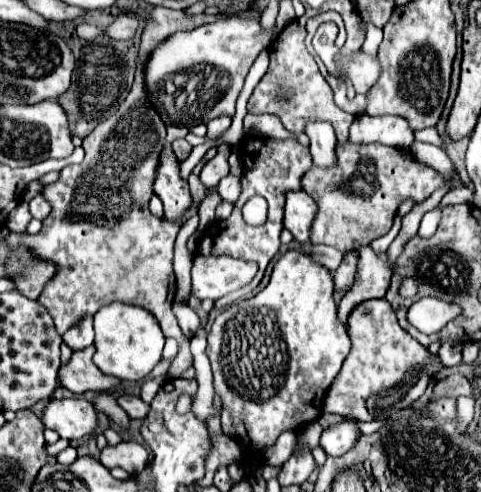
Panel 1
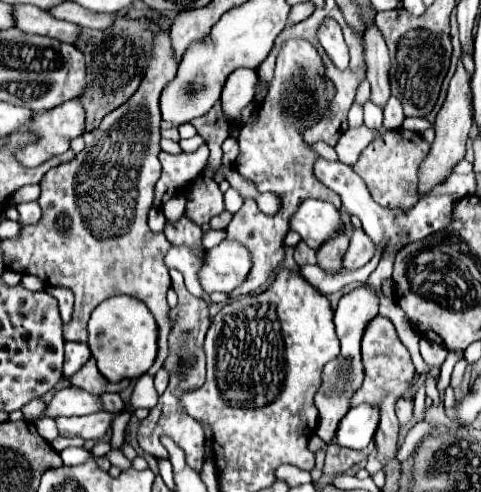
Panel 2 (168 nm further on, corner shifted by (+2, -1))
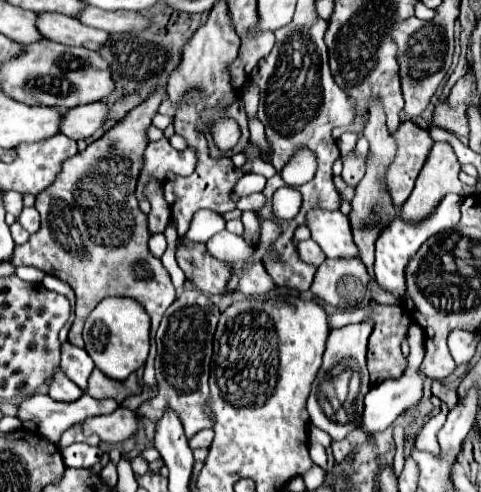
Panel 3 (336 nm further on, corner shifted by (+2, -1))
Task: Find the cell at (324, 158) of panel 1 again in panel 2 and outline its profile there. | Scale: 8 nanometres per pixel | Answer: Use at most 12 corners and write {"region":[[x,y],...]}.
{"region":[[319,158],[317,178],[361,220],[381,256],[449,226],[459,194],[411,210],[371,198],[363,178]]}

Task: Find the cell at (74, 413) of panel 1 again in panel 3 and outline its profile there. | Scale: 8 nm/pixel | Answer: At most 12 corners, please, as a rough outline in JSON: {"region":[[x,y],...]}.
{"region":[[119,406],[85,418],[85,436],[117,444],[137,432],[137,416]]}

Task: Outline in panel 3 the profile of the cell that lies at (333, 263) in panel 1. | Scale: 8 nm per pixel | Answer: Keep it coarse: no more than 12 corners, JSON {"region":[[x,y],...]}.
{"region":[[309,238],[297,244],[299,258],[319,266],[323,250]]}

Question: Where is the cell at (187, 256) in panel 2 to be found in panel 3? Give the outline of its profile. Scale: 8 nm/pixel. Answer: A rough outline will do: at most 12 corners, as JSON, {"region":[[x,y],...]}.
{"region":[[153,234],[149,250],[161,258],[167,248],[163,234]]}

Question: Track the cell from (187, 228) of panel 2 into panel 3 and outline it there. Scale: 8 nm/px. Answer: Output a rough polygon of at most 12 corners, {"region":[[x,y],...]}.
{"region":[[183,238],[177,264],[199,290],[223,294],[229,266]]}

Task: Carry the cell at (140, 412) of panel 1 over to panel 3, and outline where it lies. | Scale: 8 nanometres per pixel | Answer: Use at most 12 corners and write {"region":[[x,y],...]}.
{"region":[[35,394],[19,404],[19,420],[37,418],[39,434],[57,446],[67,428],[119,404],[83,394],[55,402]]}

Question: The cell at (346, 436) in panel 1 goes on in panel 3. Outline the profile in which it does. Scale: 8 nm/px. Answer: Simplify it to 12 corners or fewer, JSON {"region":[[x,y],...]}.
{"region":[[417,368],[369,390],[361,428],[375,436],[423,394]]}

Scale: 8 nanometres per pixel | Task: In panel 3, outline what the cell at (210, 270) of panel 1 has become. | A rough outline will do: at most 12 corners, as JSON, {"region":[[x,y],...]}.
{"region":[[223,230],[207,250],[233,268],[237,290],[257,298],[275,288],[255,248]]}

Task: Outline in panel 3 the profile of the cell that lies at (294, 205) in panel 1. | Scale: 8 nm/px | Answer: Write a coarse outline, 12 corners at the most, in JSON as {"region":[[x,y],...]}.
{"region":[[339,210],[307,214],[311,238],[327,258],[357,256],[349,218]]}

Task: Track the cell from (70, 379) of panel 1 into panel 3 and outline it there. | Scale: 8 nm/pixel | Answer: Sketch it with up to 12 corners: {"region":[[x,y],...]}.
{"region":[[95,368],[85,392],[93,398],[123,402],[141,394],[135,374],[123,382]]}

